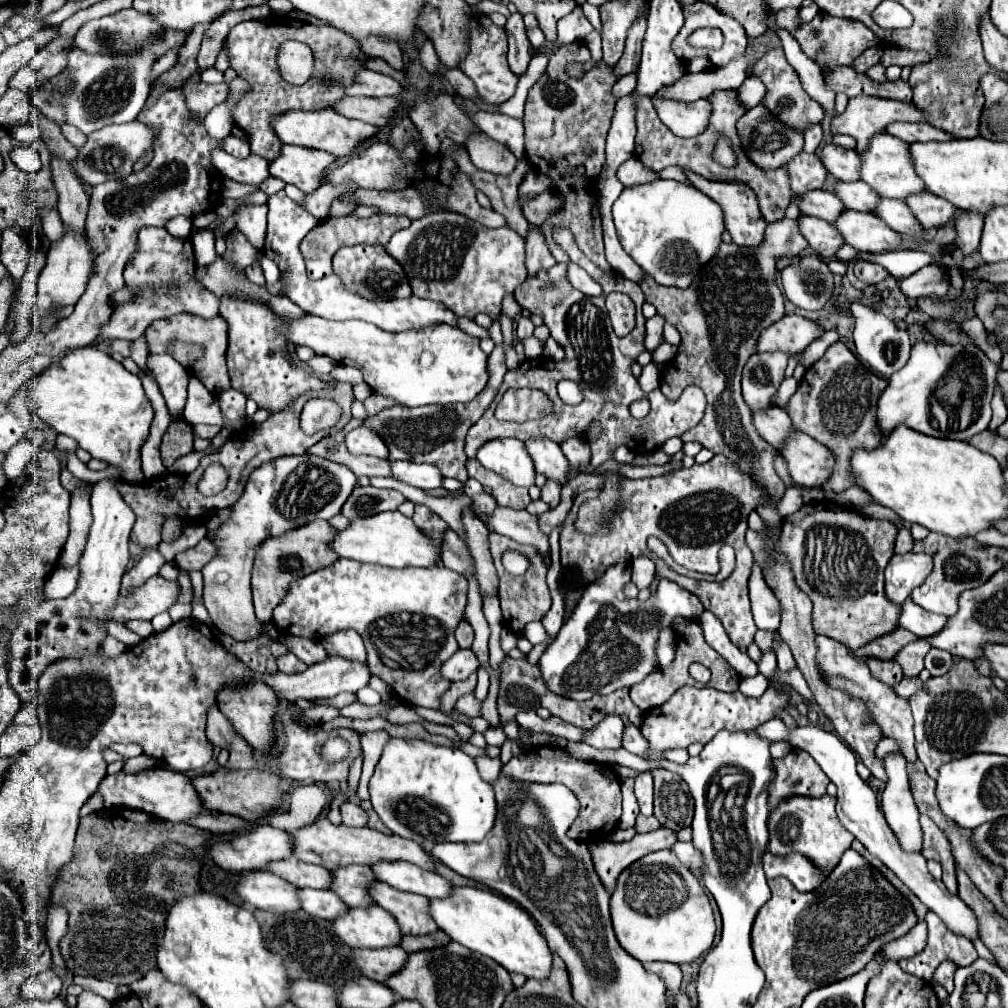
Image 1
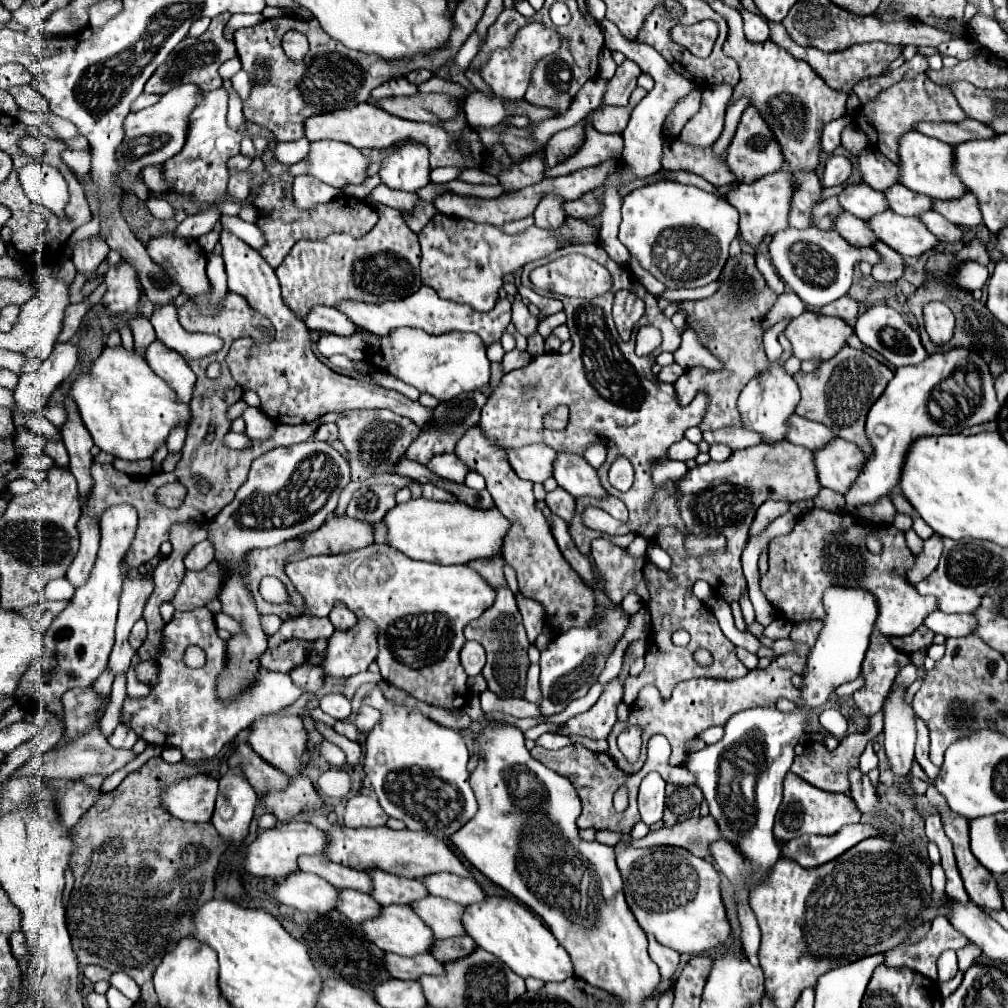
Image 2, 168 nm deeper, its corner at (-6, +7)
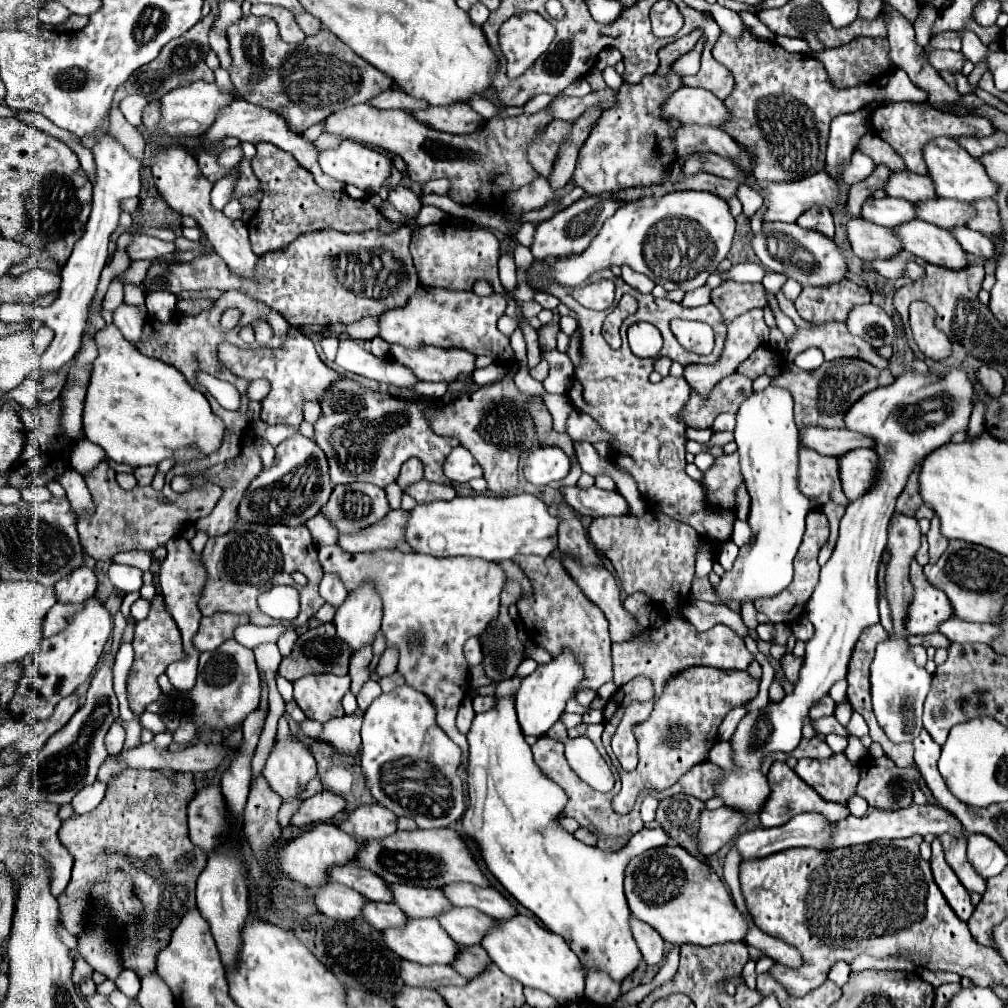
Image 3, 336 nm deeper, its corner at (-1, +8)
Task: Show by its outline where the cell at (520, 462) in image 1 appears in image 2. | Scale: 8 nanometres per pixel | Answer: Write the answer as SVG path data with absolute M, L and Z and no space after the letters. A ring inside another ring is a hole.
M532 443L520 449L506 449L510 467L520 479L530 479L532 483L544 483L552 475L552 461L556 451L548 445Z

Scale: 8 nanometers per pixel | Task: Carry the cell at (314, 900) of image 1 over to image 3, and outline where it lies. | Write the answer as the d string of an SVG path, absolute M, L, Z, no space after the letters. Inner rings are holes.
M369 902L363 910L363 918L381 932L389 928L403 928L409 920L407 914L397 904L383 904L383 902Z

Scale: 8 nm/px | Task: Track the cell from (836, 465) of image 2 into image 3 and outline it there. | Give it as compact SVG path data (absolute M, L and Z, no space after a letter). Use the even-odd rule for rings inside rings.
M861 448L855 452L847 452L839 460L841 460L841 484L847 498L857 500L865 496L873 488L877 478L879 464L877 452Z

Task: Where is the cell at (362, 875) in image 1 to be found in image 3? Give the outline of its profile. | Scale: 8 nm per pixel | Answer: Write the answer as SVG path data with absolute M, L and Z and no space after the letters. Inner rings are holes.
M393 884L391 890L395 904L399 904L399 908L403 908L403 912L407 912L407 916L411 918L437 918L453 906L441 888Z

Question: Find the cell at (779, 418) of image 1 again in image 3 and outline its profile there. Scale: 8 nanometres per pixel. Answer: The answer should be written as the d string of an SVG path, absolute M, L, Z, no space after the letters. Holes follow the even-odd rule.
M809 426L801 430L801 444L827 456L843 456L857 448L875 448L875 440L851 430L825 430L819 426Z

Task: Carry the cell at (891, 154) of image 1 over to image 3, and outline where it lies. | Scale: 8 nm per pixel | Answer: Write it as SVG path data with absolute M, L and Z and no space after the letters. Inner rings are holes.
M951 138L931 140L925 148L925 162L929 168L929 176L935 182L935 190L939 198L955 198L961 202L977 202L983 198L995 198L999 186L989 178L985 166L973 158L965 148L961 148Z

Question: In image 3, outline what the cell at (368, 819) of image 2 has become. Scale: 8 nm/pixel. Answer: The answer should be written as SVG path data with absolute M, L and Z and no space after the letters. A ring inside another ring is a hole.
M381 804L359 806L349 814L349 822L355 826L359 840L379 840L397 832L397 816Z

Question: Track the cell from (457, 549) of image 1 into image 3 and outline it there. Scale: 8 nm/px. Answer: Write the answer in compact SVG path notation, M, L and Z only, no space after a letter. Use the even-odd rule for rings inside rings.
M503 560L503 562L499 562L499 566L507 574L507 584L505 584L505 590L501 594L501 604L509 608L511 604L517 604L517 600L521 596L529 596L533 592L533 588L531 588L531 580L511 560Z

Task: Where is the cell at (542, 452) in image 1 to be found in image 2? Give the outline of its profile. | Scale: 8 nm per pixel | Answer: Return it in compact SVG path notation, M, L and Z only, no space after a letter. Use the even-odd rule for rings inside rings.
M558 453L554 459L554 479L572 497L604 497L606 491L598 481L596 469L576 453Z

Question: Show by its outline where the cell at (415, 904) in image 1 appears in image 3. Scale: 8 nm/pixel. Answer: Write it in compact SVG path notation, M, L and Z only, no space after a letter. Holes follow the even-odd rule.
M451 908L437 918L447 934L461 946L481 944L483 936L495 926L495 918L475 910L475 908Z

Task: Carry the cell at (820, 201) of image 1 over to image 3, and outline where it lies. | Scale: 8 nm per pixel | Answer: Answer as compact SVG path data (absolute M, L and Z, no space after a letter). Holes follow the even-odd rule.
M891 196L887 198L867 198L863 204L863 218L881 226L899 228L901 224L907 224L917 218L917 208L913 202L907 200L895 200Z

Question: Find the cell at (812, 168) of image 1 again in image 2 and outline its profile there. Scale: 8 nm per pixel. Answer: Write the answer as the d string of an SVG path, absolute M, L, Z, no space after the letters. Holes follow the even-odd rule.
M828 155L820 179L824 187L834 187L834 185L842 185L850 177L850 173L852 173L852 163L846 157Z

